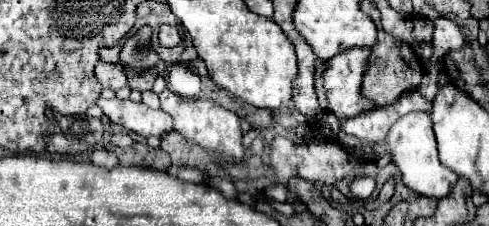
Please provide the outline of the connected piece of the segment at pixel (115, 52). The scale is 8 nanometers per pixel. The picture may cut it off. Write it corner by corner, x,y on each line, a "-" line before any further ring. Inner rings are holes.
126,38
122,39
113,48
101,47
98,51
100,58
105,62
117,63
119,61
119,52
121,51
125,40

